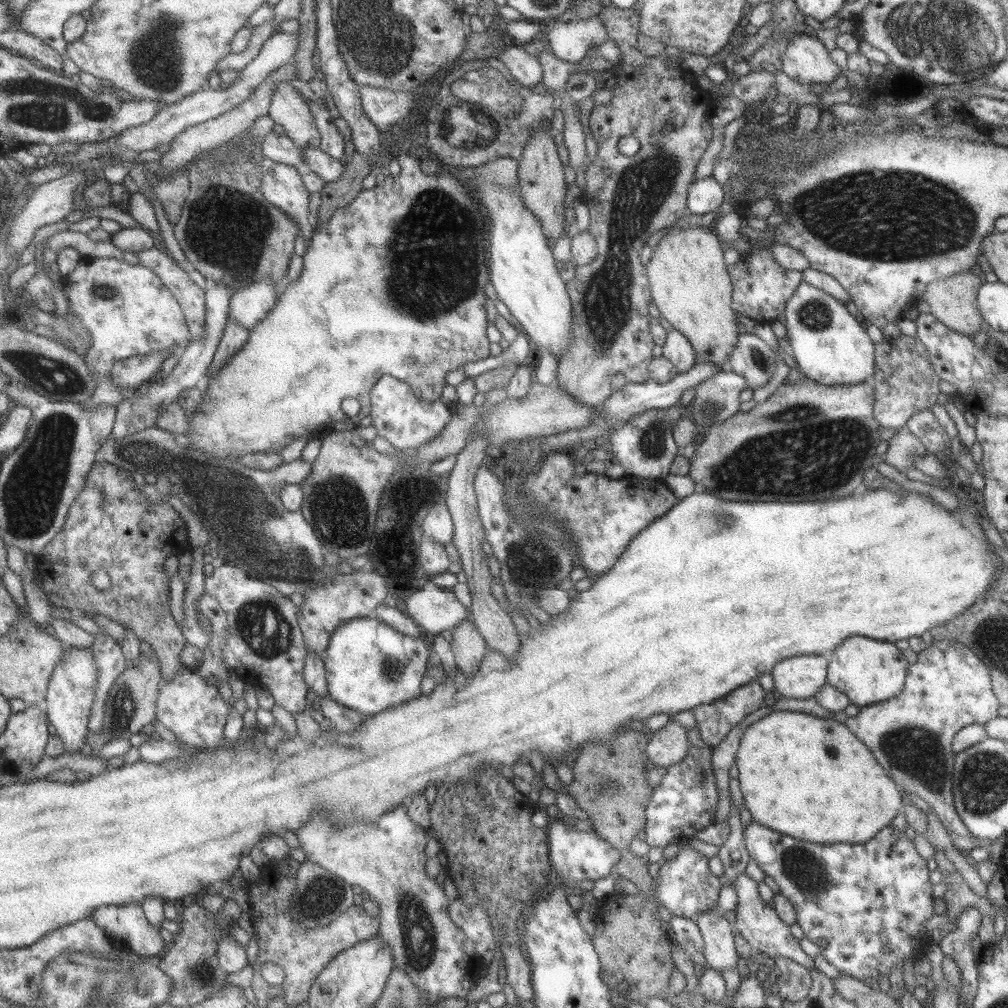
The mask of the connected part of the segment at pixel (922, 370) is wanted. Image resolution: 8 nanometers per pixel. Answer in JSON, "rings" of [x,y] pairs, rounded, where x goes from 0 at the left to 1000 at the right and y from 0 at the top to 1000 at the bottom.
{"rings":[[[876,333],[874,339],[867,341],[867,361],[868,370],[865,373],[867,377],[866,415],[873,421],[874,425],[894,425],[906,411],[929,403],[930,393],[937,384],[930,375],[930,371],[926,369],[926,365],[924,365],[918,343],[914,341],[909,333],[895,333],[888,339],[881,339]]]}

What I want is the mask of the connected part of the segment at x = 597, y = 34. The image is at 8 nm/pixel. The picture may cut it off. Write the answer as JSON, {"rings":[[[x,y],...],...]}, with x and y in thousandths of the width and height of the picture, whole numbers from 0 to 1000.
{"rings":[[[591,16],[570,22],[546,22],[542,31],[545,52],[560,62],[576,63],[584,46],[603,40],[598,23]]]}

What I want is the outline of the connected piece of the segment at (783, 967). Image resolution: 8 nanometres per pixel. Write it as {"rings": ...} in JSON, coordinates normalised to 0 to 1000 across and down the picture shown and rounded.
{"rings":[[[779,950],[771,953],[775,965],[772,968],[772,988],[783,995],[795,992],[804,981],[806,972],[803,964],[793,956]]]}

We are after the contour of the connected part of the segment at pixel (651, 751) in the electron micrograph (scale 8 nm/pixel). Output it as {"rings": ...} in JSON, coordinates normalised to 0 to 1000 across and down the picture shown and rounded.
{"rings":[[[666,711],[659,720],[649,725],[641,737],[641,749],[650,760],[672,758],[684,744],[683,724]]]}

